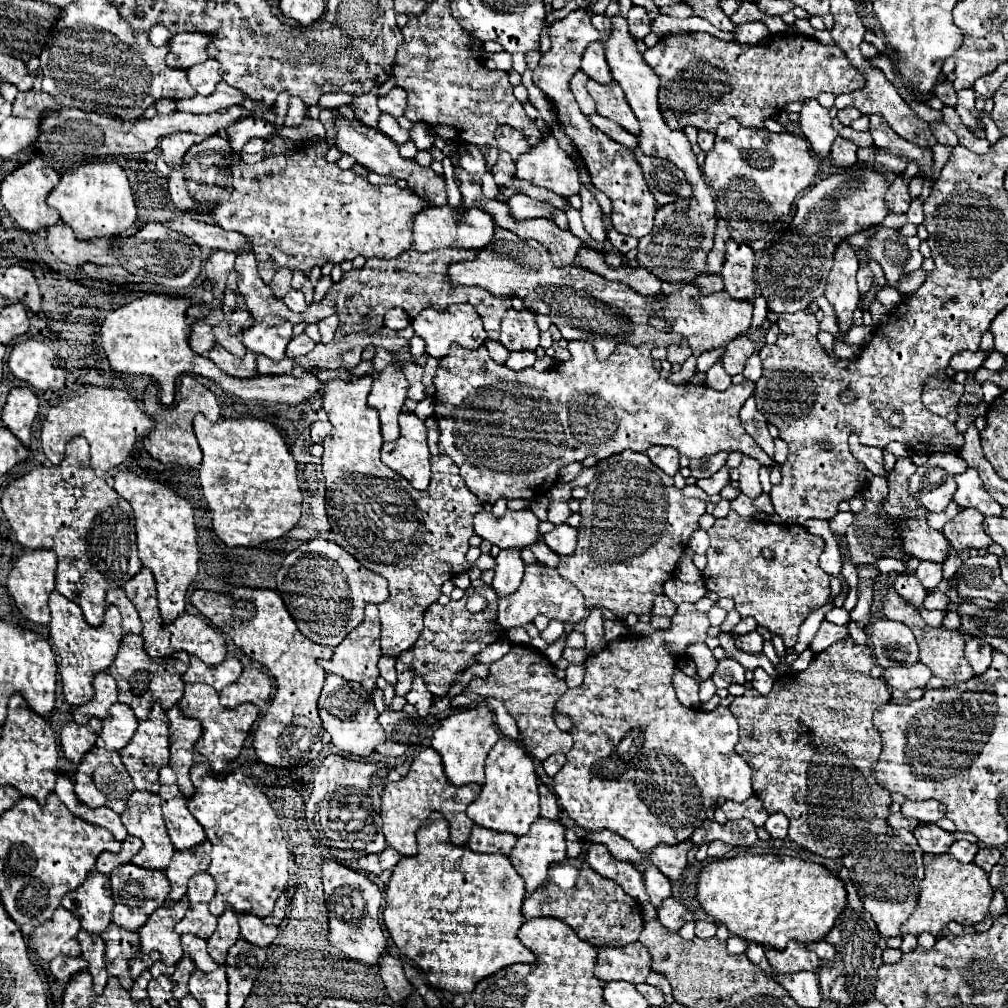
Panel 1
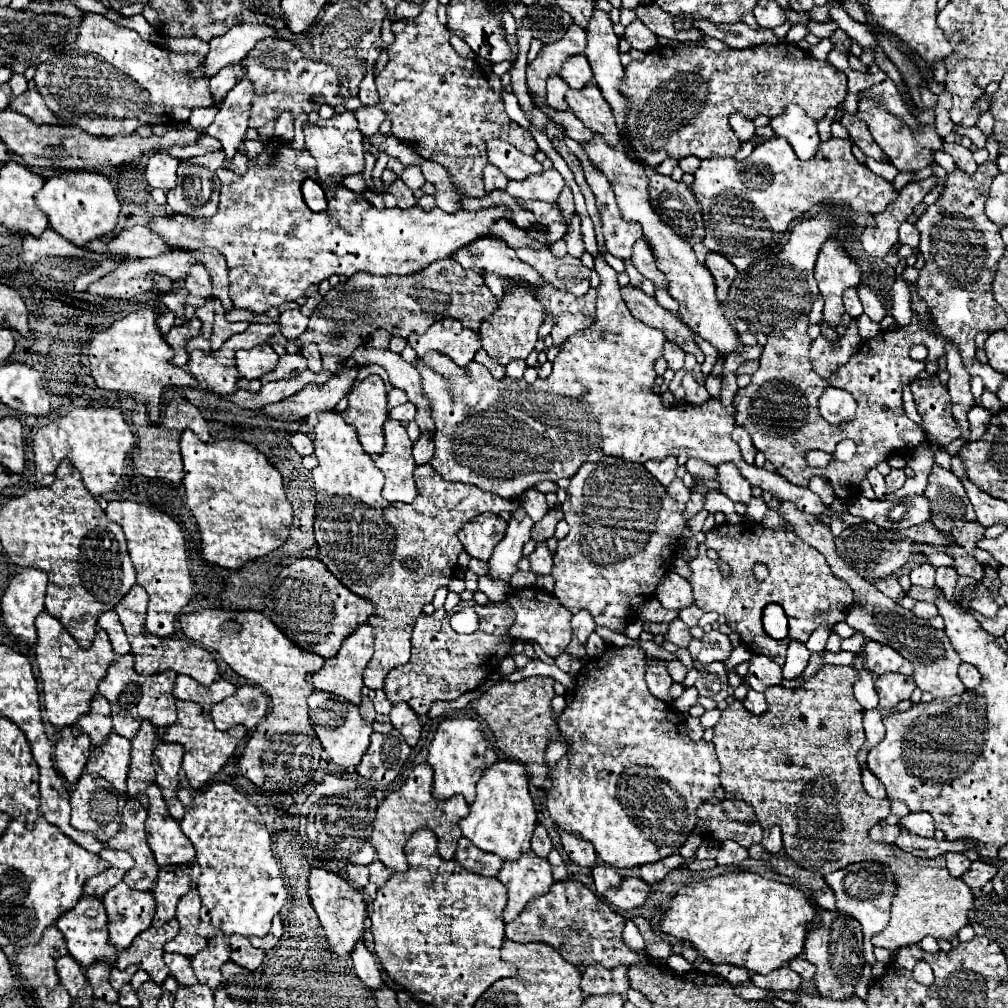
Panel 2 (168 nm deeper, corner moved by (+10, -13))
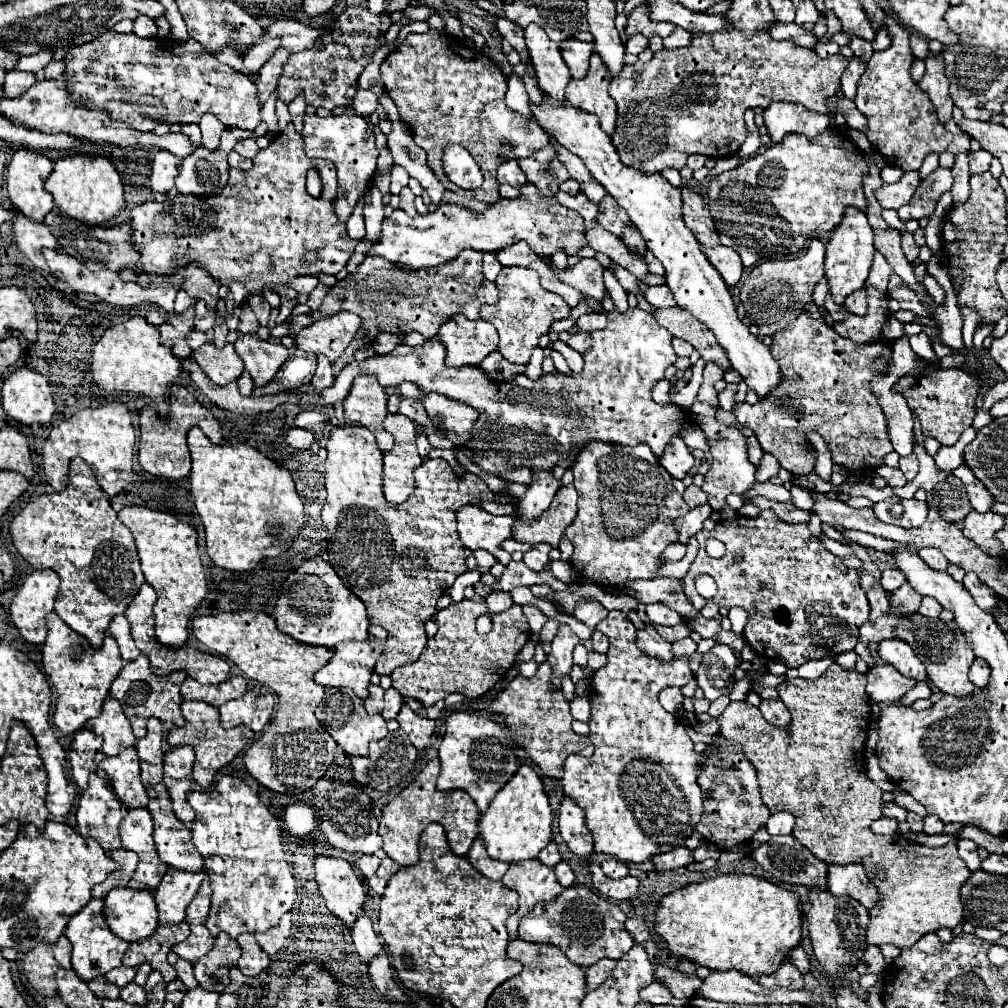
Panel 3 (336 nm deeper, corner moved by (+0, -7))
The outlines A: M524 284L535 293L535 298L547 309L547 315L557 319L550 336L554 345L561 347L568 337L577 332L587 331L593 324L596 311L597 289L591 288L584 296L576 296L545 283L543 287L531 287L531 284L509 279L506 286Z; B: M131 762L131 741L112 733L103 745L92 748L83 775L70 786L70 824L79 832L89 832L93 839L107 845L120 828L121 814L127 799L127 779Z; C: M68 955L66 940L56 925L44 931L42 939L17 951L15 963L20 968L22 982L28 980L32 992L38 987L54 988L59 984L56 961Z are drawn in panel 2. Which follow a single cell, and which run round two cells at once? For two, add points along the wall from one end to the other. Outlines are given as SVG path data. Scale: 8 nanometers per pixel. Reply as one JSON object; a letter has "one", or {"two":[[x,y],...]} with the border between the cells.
{"A":"one","B":{"two":[[84,771],[103,777],[118,794],[126,799]]},"C":"one"}

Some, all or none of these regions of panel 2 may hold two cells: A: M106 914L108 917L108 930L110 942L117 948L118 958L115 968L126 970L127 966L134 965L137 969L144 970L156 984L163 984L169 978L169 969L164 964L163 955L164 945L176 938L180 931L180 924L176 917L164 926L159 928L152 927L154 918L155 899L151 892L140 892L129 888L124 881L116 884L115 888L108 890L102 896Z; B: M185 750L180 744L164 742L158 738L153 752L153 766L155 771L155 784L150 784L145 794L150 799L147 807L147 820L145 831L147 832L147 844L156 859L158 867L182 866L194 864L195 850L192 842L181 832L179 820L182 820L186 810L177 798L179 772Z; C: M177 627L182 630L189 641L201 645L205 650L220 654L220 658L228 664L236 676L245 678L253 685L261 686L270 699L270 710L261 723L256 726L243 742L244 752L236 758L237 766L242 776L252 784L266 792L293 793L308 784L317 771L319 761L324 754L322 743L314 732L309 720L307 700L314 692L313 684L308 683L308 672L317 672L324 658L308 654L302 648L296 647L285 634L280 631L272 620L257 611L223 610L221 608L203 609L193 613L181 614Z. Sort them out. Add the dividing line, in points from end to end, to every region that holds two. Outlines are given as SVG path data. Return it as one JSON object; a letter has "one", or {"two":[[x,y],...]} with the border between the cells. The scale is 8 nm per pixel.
{"A":{"two":[[151,927],[142,931],[126,947],[117,951]]},"B":{"two":[[155,782],[166,804],[167,812],[178,821]]},"C":"one"}

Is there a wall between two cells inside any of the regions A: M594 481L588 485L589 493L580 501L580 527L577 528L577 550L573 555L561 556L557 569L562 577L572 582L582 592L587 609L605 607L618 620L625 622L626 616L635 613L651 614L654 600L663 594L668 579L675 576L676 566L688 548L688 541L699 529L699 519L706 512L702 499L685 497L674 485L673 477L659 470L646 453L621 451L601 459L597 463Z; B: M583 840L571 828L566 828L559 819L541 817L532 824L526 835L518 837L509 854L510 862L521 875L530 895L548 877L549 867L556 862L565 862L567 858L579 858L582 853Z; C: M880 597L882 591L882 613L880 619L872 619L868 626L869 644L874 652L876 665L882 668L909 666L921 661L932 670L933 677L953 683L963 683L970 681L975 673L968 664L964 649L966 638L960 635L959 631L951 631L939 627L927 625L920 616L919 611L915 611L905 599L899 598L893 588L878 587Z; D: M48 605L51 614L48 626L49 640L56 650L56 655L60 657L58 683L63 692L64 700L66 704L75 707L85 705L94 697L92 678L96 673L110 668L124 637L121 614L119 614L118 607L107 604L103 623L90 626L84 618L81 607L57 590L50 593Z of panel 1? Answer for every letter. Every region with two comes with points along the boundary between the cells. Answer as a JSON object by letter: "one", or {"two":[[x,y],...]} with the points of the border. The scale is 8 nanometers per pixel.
{"A":"one","B":{"two":[[567,828],[564,831],[567,857]]},"C":{"two":[[881,616],[898,620],[911,631],[918,647],[919,659]]},"D":"one"}

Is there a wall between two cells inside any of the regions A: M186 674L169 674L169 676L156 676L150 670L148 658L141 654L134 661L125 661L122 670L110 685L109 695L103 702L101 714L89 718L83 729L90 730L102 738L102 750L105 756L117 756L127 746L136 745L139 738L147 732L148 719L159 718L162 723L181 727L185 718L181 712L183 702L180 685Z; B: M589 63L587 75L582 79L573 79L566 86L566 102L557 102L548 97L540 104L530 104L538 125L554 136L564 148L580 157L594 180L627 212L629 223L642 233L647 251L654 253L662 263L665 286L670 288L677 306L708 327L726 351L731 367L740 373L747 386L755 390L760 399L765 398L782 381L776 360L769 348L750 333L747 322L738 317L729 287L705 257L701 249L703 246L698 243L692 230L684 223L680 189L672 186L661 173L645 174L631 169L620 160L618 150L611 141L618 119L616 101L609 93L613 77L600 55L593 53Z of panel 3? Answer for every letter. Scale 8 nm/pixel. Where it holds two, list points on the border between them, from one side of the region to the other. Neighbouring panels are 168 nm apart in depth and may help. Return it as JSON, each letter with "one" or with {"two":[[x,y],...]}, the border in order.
{"A":{"two":[[109,695],[121,706],[124,716],[130,724],[131,732],[137,738]]},"B":{"two":[[566,101],[575,107],[592,113],[598,119],[600,127],[610,135]]}}

